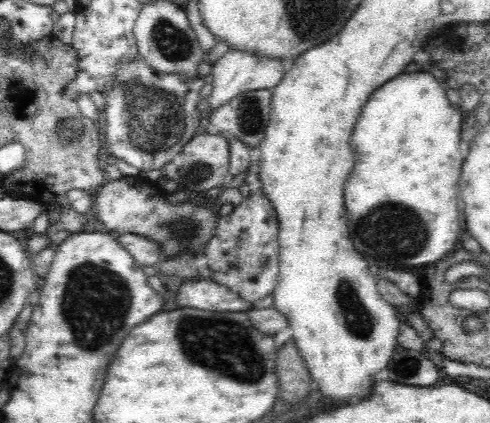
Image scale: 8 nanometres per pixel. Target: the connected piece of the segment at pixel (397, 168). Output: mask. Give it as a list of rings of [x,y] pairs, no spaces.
[[[403,72],[381,84],[361,108],[350,140],[354,166],[345,181],[345,208],[350,238],[357,252],[369,262],[370,270],[419,271],[455,250],[461,232],[457,180],[461,176],[459,134],[462,116],[449,103],[446,91],[430,73]]]

